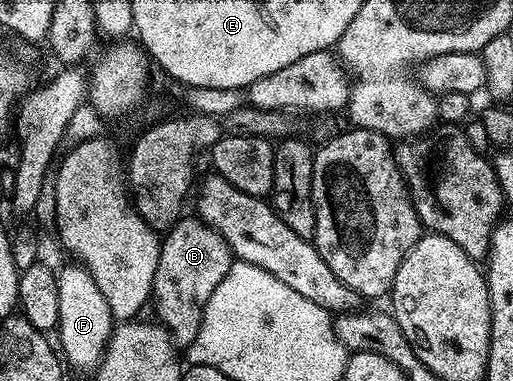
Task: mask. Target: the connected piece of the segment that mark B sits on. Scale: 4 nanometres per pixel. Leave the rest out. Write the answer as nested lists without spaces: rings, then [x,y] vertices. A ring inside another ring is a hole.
[[[183,217],[162,236],[159,244],[157,277],[153,281],[154,318],[166,327],[176,348],[186,349],[201,329],[201,317],[213,289],[221,285],[225,273],[229,273],[233,256],[225,237],[198,217]]]

